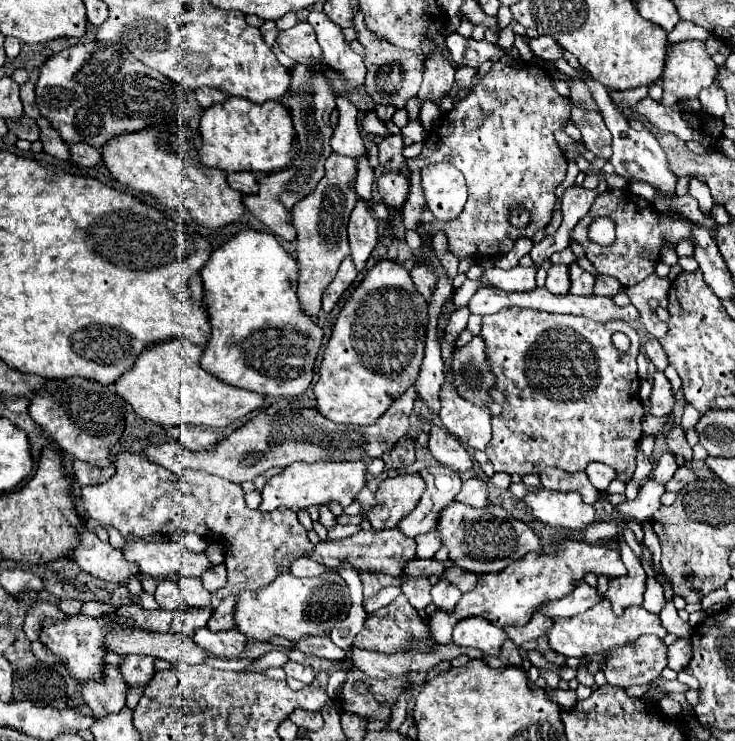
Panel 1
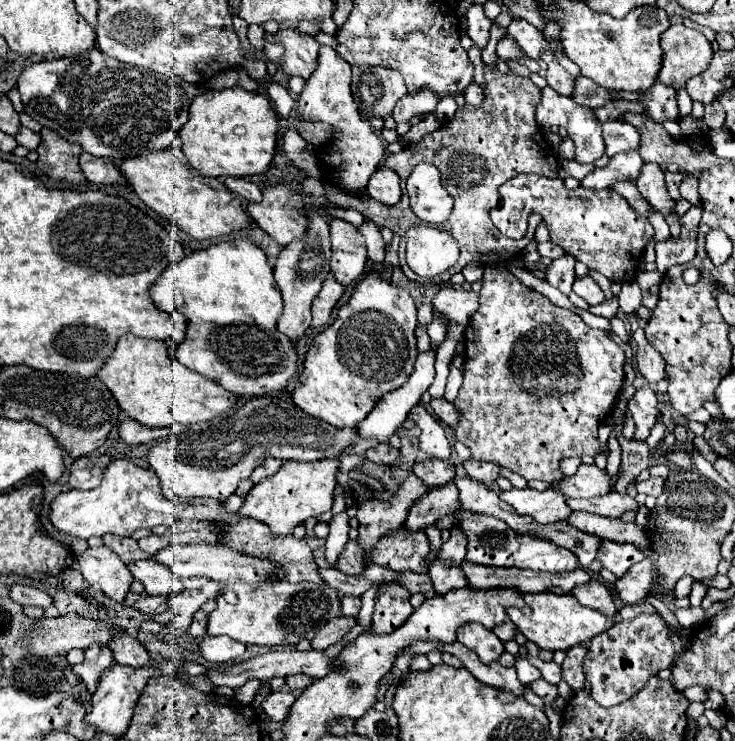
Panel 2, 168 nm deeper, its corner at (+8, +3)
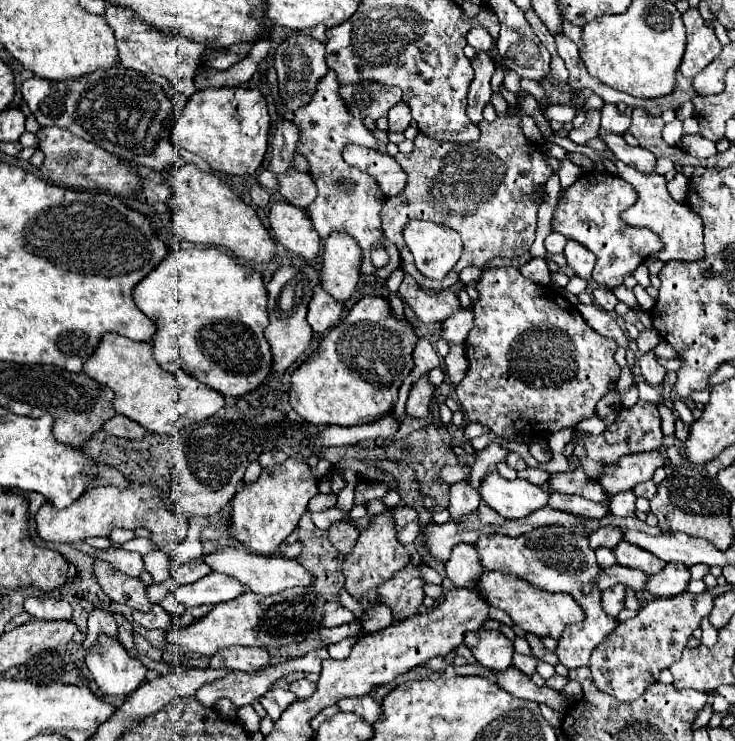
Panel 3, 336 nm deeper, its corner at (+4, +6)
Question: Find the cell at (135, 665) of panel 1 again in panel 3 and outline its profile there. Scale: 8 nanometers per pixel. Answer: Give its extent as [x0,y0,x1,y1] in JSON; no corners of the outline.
[114,615,134,651]

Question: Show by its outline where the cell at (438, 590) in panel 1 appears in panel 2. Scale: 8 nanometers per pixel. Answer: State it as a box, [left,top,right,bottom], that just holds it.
[428,560,468,594]

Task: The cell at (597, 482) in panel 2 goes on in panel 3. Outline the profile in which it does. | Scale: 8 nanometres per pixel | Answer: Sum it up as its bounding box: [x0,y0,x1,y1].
[600,451,664,497]

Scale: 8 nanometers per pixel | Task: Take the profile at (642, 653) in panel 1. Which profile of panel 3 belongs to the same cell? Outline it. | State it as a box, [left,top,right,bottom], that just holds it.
[590,593,714,701]

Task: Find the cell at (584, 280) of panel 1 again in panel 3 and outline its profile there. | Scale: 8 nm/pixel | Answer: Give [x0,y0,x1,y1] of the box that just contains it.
[592,287,618,311]

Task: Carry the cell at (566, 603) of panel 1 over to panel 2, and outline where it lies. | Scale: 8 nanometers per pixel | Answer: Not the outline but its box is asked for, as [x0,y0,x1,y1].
[572,582,616,616]

